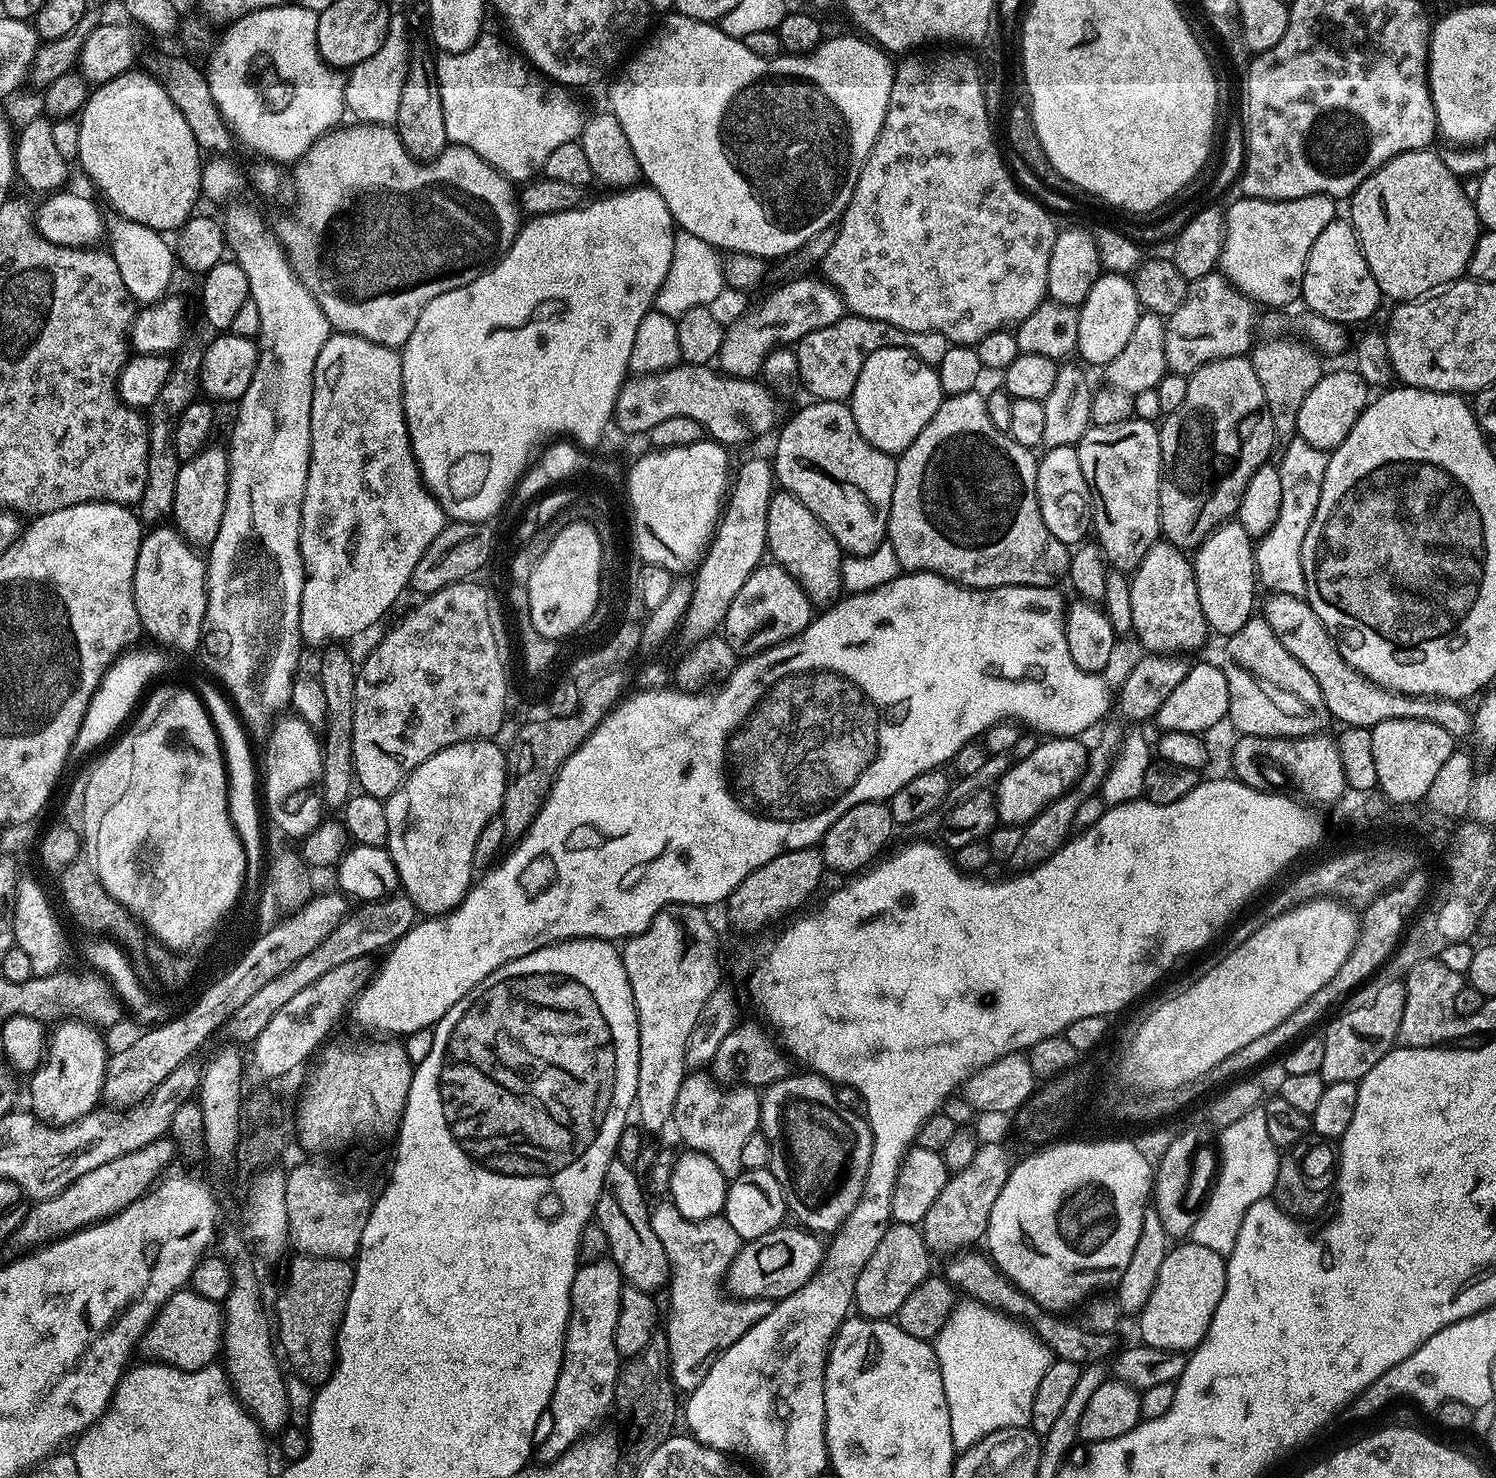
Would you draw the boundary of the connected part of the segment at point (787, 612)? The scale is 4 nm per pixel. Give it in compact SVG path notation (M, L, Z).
M764 562L742 582L742 590L734 594L734 602L730 602L730 610L726 610L722 635L737 657L747 658L794 638L806 630L813 618L814 605L800 583L779 564Z

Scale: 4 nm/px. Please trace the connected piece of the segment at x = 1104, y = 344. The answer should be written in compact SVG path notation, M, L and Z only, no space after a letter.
M1102 274L1094 282L1094 286L1090 286L1090 294L1084 299L1084 303L1079 305L1079 309L1076 343L1076 352L1081 356L1079 359L1085 365L1103 366L1114 362L1114 358L1122 354L1126 342L1130 342L1130 334L1134 334L1134 326L1138 326L1142 315L1140 299L1131 279L1128 276Z

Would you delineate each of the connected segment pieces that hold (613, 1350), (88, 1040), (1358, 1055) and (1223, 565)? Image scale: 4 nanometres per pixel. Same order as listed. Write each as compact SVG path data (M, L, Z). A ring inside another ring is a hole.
M592 1266L587 1269L589 1272L577 1271L572 1283L572 1319L564 1335L564 1357L550 1405L552 1433L539 1441L534 1452L535 1459L540 1462L558 1459L577 1440L591 1433L596 1420L607 1414L616 1398L616 1379L622 1357L614 1342L614 1330L620 1309L621 1285L616 1284L615 1275L607 1276L598 1268ZM595 1316L608 1316L608 1320L592 1320Z
M66 1020L57 1023L54 1031L48 1041L43 1064L31 1073L28 1096L32 1099L32 1115L43 1124L61 1128L97 1111L104 1091L104 1072L108 1069L109 1053L104 1052L104 1040L100 1037L103 1035L91 1024Z
M1398 980L1389 983L1378 983L1372 988L1367 989L1368 997L1365 1000L1347 1001L1348 1009L1340 1012L1328 1024L1328 1029L1322 1032L1322 1039L1326 1046L1326 1055L1322 1058L1322 1066L1320 1067L1320 1076L1328 1084L1334 1082L1359 1082L1364 1079L1364 1075L1370 1070L1374 1070L1374 1066L1379 1060L1391 1052L1397 1043L1396 1035L1400 1029L1402 1022L1402 1010L1404 1009L1404 981Z
M1238 522L1220 525L1203 540L1194 552L1198 602L1209 629L1220 638L1233 636L1246 622L1253 619L1252 607L1256 604L1256 558L1254 540L1242 530Z

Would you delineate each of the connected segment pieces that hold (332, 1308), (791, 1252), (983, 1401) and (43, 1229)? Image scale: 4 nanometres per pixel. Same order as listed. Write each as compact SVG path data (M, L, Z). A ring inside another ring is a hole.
M303 1254L293 1257L288 1268L288 1282L276 1302L276 1312L274 1308L278 1344L291 1371L307 1384L319 1386L325 1384L336 1369L336 1336L340 1333L346 1302L354 1286L354 1268L349 1261L338 1258Z
M800 1226L788 1227L775 1228L770 1234L762 1234L762 1238L747 1241L739 1254L731 1257L728 1280L726 1276L726 1292L729 1297L775 1302L784 1300L806 1286L806 1282L810 1282L812 1275L820 1268L825 1249L811 1231Z
M964 1298L946 1318L934 1347L950 1406L953 1449L974 1446L994 1430L1031 1425L1034 1394L1054 1353L1027 1323L979 1300Z
M161 1138L130 1154L114 1158L114 1162L106 1162L90 1170L90 1174L82 1174L82 1178L66 1186L57 1196L35 1201L25 1211L22 1222L13 1233L13 1242L22 1248L20 1250L35 1250L91 1224L107 1220L149 1191L161 1179L160 1171L171 1162L172 1156L174 1160L171 1139Z

